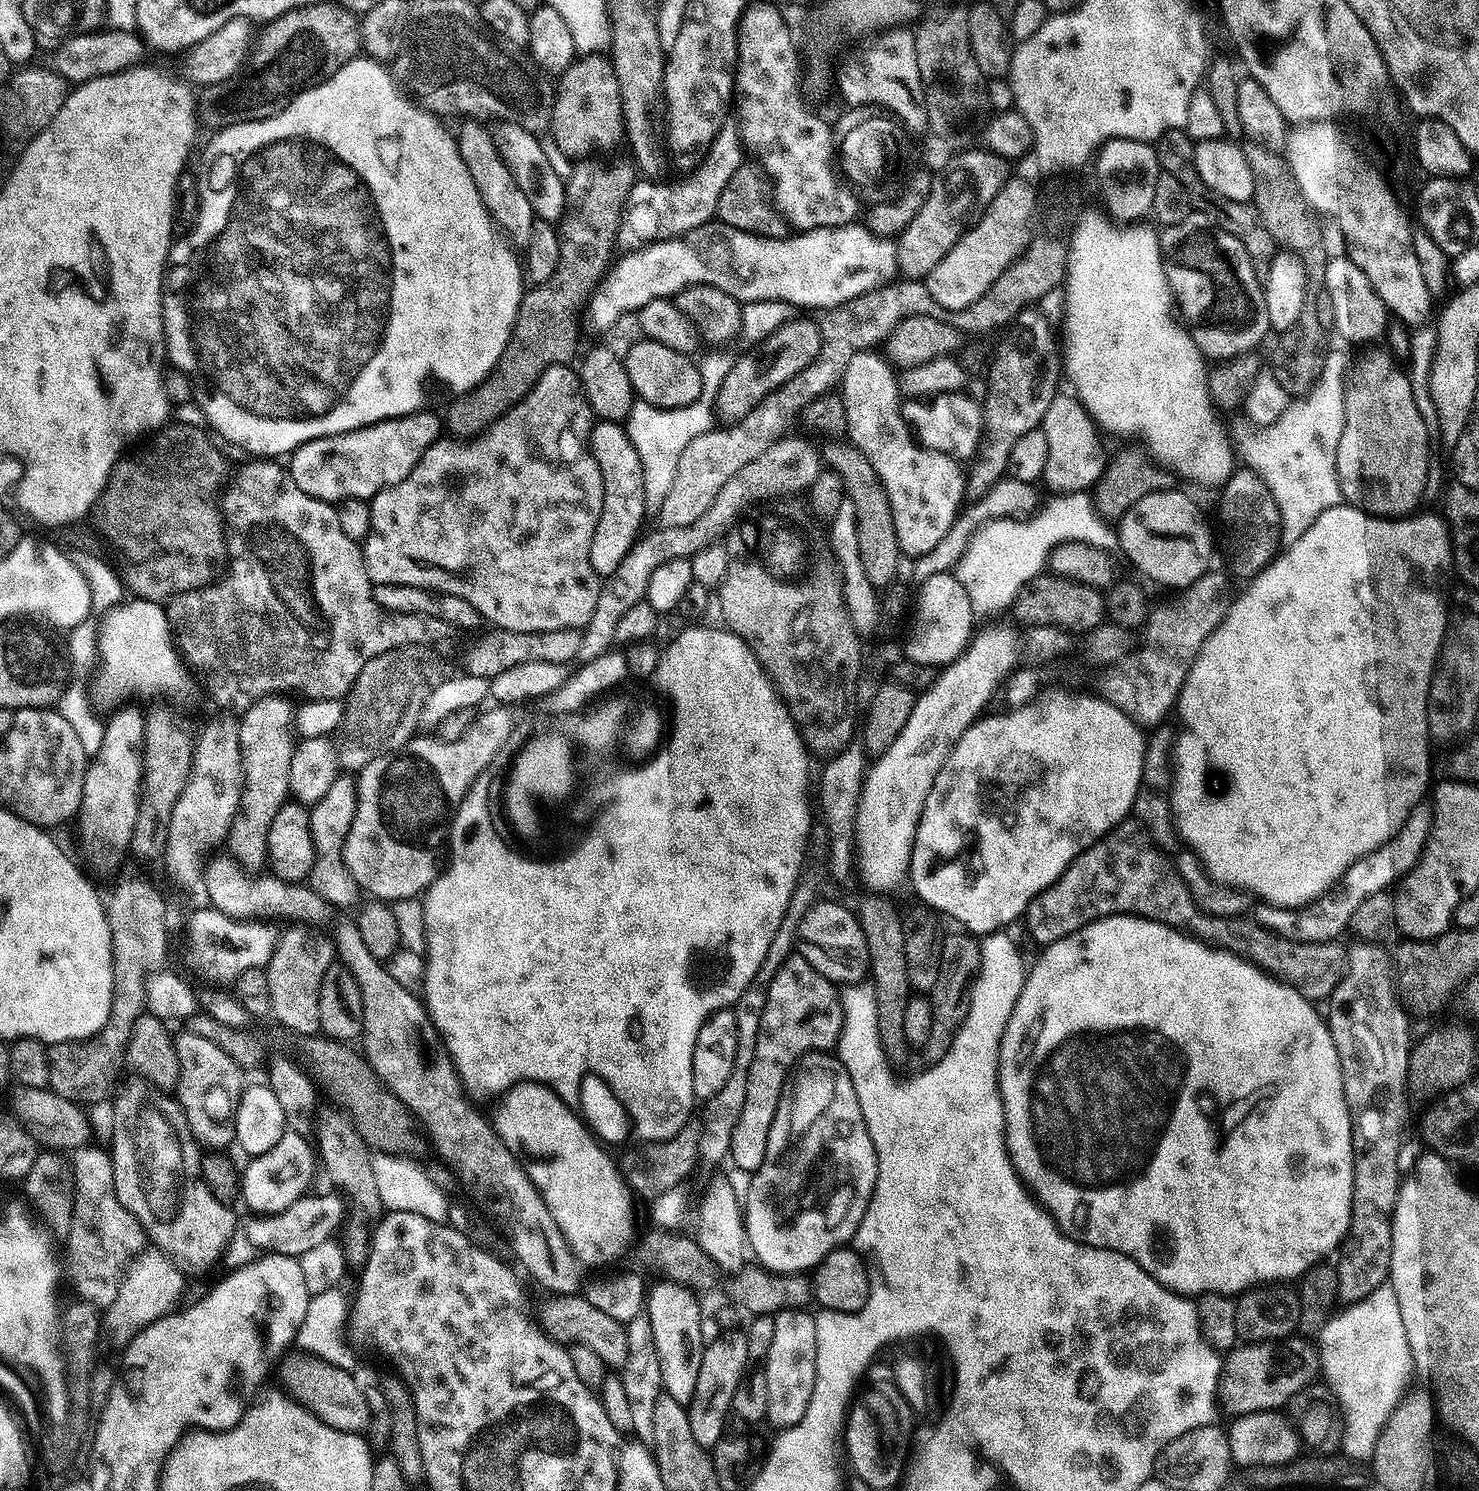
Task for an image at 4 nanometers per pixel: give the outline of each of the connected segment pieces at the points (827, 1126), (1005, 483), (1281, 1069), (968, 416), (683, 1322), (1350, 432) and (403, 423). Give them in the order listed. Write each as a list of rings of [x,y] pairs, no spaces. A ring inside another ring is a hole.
[[[813,1050],[801,1056],[790,1080],[790,1095],[787,1097],[786,1104],[792,1109],[788,1113],[785,1111],[779,1117],[778,1126],[772,1128],[766,1142],[766,1158],[762,1166],[758,1166],[758,1170],[752,1173],[752,1185],[742,1204],[744,1231],[747,1232],[747,1247],[751,1255],[756,1255],[760,1259],[757,1261],[768,1271],[804,1274],[815,1269],[816,1265],[826,1259],[831,1252],[836,1248],[845,1247],[855,1237],[858,1226],[862,1222],[862,1214],[866,1214],[866,1206],[876,1185],[876,1151],[874,1142],[870,1138],[870,1130],[866,1130],[866,1122],[862,1118],[862,1106],[858,1106],[858,1094],[854,1090],[854,1082],[850,1074],[846,1074],[846,1066],[838,1055],[829,1054],[824,1050]]]
[[[1005,478],[999,480],[997,484],[992,485],[992,489],[985,494],[981,500],[973,501],[969,506],[961,511],[960,515],[950,526],[950,530],[946,530],[942,542],[938,542],[938,546],[934,546],[934,550],[930,550],[930,554],[915,557],[916,564],[916,580],[924,581],[931,575],[939,572],[952,572],[956,563],[962,558],[962,554],[966,550],[966,546],[972,541],[972,535],[979,530],[982,525],[987,524],[989,520],[1007,519],[1007,518],[1027,518],[1037,511],[1038,499],[1036,500],[1036,484],[1027,484],[1021,480],[1013,480]]]
[[[1113,914],[1103,920],[1093,920],[1091,924],[1078,929],[1076,935],[1062,938],[1059,944],[1047,945],[1041,952],[1044,953],[1037,958],[1036,965],[1033,968],[1031,965],[1027,969],[1024,989],[999,1040],[1002,1063],[998,1094],[1004,1103],[1004,1144],[1008,1148],[1010,1162],[1024,1187],[1034,1194],[1039,1207],[1056,1219],[1058,1227],[1073,1240],[1079,1240],[1081,1244],[1089,1244],[1095,1248],[1115,1248],[1116,1251],[1126,1254],[1126,1258],[1141,1264],[1159,1284],[1166,1286],[1174,1294],[1189,1298],[1199,1298],[1206,1290],[1227,1290],[1232,1294],[1243,1294],[1253,1285],[1271,1286],[1277,1282],[1296,1282],[1314,1265],[1328,1258],[1331,1252],[1333,1255],[1343,1244],[1352,1217],[1352,1110],[1346,1102],[1338,1050],[1334,1046],[1327,1019],[1321,1013],[1320,1016],[1316,1013],[1317,1005],[1298,994],[1290,985],[1275,980],[1267,972],[1256,967],[1251,960],[1244,960],[1241,956],[1235,956],[1233,952],[1211,948],[1195,936],[1153,920],[1142,920],[1139,916]]]
[[[958,391],[933,396],[929,400],[908,398],[900,405],[901,414],[919,443],[935,452],[953,456],[958,462],[971,461],[984,434],[984,414],[981,405],[977,401],[975,404],[970,397],[964,395],[963,391]]]
[[[673,1282],[656,1285],[646,1298],[654,1346],[661,1363],[663,1392],[685,1406],[692,1403],[694,1386],[698,1386],[698,1369],[702,1366],[705,1342],[702,1338],[702,1320],[697,1293],[689,1287]]]
[[[1391,351],[1368,352],[1356,365],[1349,367],[1346,372],[1344,382],[1344,425],[1342,426],[1342,438],[1338,442],[1338,458],[1336,459],[1336,469],[1340,479],[1340,495],[1353,508],[1360,508],[1369,516],[1382,516],[1385,518],[1404,518],[1415,513],[1420,504],[1420,499],[1424,496],[1424,487],[1428,484],[1428,443],[1430,437],[1426,430],[1426,425],[1422,422],[1422,414],[1418,414],[1418,402],[1414,402],[1414,390],[1407,371],[1399,368],[1397,357]]]
[[[429,410],[411,412],[408,416],[396,416],[392,420],[383,420],[377,424],[371,424],[358,430],[350,430],[333,436],[314,438],[305,444],[299,444],[295,452],[291,453],[287,461],[287,470],[308,495],[316,499],[324,499],[331,502],[343,502],[345,500],[368,500],[377,496],[384,488],[394,486],[414,470],[414,466],[426,454],[426,450],[442,436],[442,420]]]

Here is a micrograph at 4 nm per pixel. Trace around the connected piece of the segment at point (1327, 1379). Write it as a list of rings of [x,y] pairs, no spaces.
[[[1391,1283],[1378,1286],[1374,1294],[1341,1307],[1331,1328],[1332,1336],[1319,1337],[1318,1355],[1323,1383],[1335,1396],[1342,1417],[1340,1448],[1349,1460],[1368,1462],[1383,1427],[1409,1389],[1408,1379],[1414,1375],[1398,1294]]]

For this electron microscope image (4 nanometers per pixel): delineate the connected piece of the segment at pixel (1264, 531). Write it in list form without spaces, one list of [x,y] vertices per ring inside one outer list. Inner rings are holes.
[[[1244,466],[1233,471],[1228,480],[1219,489],[1220,520],[1224,523],[1224,532],[1228,535],[1228,552],[1232,555],[1233,577],[1251,578],[1259,574],[1272,561],[1282,548],[1282,527],[1278,502],[1272,500],[1270,490],[1264,485],[1264,479]]]

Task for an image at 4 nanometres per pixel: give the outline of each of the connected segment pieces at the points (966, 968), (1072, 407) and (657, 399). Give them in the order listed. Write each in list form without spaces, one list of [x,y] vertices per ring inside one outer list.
[[[956,930],[953,936],[945,935],[941,939],[938,982],[930,993],[934,1010],[934,1026],[930,1029],[930,1042],[926,1042],[926,1046],[922,1049],[922,1056],[925,1056],[928,1062],[946,1058],[948,1051],[955,1045],[957,1036],[961,1035],[965,1027],[964,1019],[970,1010],[972,982],[980,972],[981,962],[980,940],[975,935],[964,930]]]
[[[1068,392],[1058,393],[1044,408],[1042,427],[1046,434],[1046,443],[1050,446],[1050,454],[1046,458],[1042,484],[1052,494],[1088,492],[1095,489],[1106,467],[1104,444],[1100,441],[1101,429],[1084,409],[1080,397]]]
[[[640,338],[624,354],[624,364],[627,368],[630,382],[634,388],[635,395],[643,402],[658,408],[676,408],[692,404],[702,396],[702,378],[697,363],[685,352],[672,350],[668,346],[654,342],[647,338]]]

